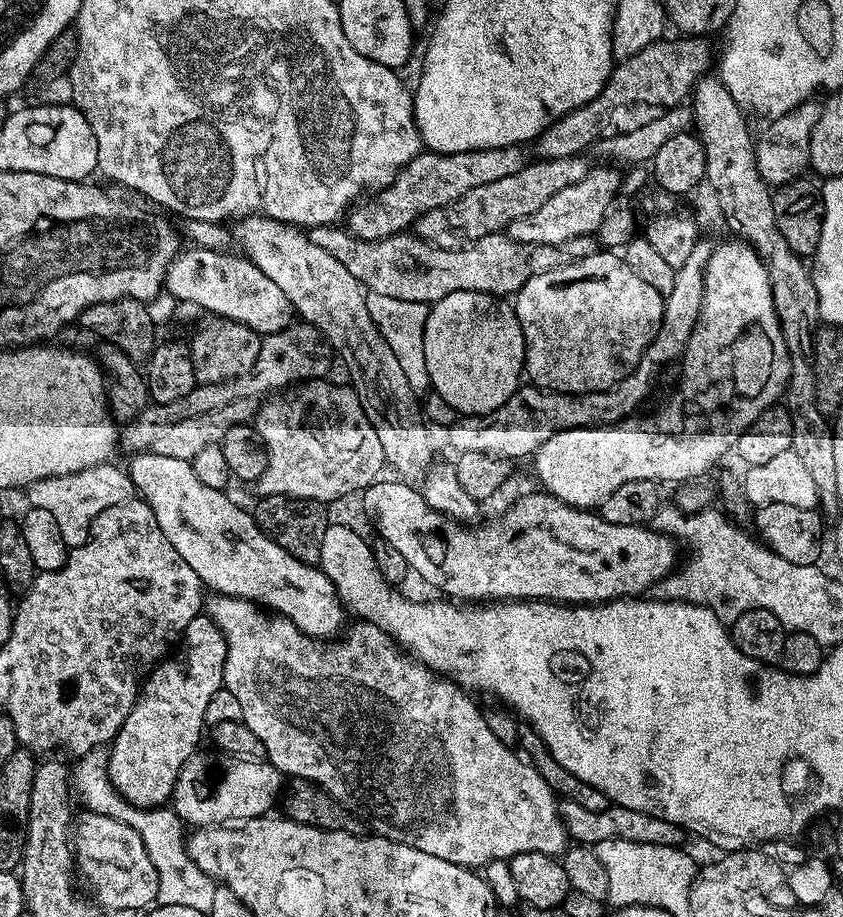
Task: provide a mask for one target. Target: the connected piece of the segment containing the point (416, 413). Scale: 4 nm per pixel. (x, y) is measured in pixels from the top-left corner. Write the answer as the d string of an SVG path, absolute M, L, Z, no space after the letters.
M253 214L237 219L230 229L233 241L238 246L240 243L239 251L286 294L295 315L303 323L314 325L328 341L331 351L344 359L352 379L350 387L360 399L370 426L374 426L378 442L382 442L387 467L397 472L393 473L401 484L423 485L434 463L429 425L418 394L410 386L402 366L398 366L394 350L390 350L390 342L386 342L370 318L368 292L358 278L338 258L310 242L299 227Z

